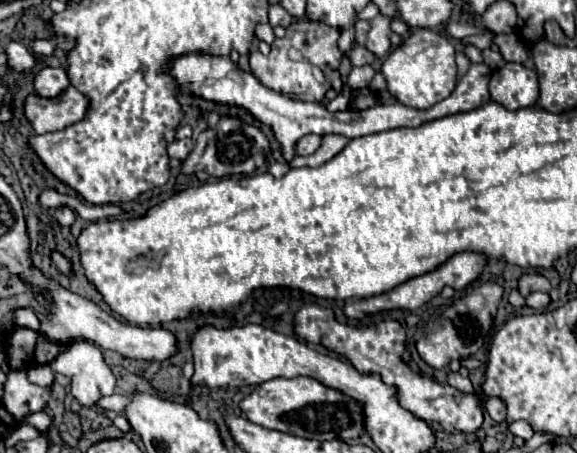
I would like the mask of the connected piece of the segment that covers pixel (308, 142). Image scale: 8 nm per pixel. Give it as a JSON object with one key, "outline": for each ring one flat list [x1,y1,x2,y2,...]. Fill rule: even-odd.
{"outline":[[304,135,298,143,296,143,296,155,304,157,304,155,312,155,322,143,320,135]]}

